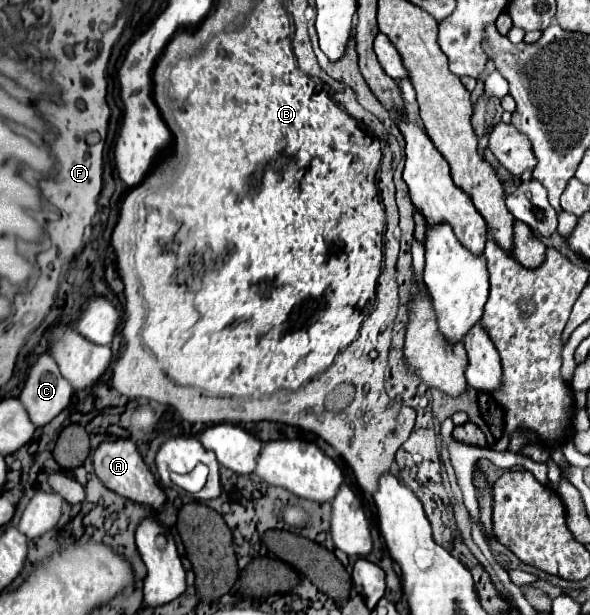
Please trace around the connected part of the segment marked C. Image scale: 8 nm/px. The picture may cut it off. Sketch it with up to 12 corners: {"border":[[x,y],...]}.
{"border":[[38,355],[20,391],[32,423],[50,423],[72,385]]}

